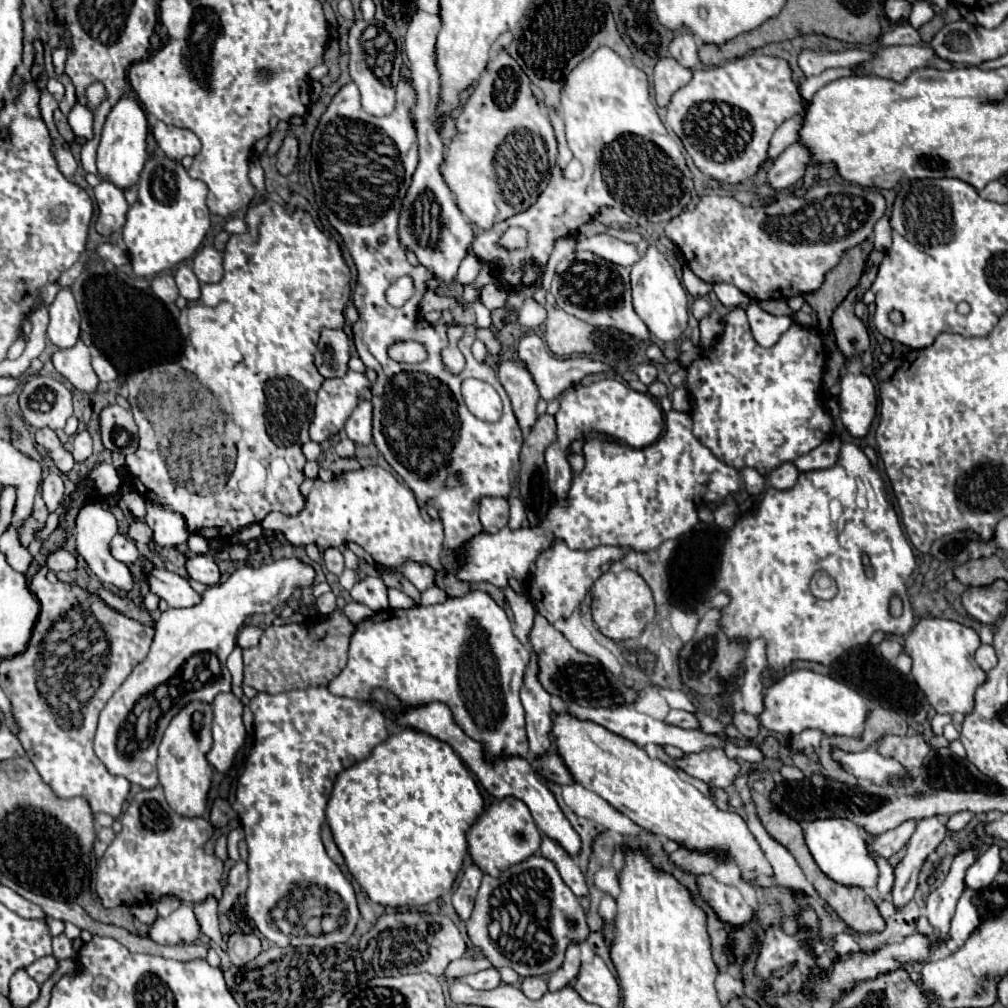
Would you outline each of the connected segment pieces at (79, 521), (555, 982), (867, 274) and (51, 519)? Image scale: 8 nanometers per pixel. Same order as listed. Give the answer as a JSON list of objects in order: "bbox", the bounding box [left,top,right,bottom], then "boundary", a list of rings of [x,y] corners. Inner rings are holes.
[{"bbox":[74,499,132,591],"boundary":[[[92,499],[86,505],[82,505],[82,509],[80,509],[78,517],[76,517],[76,529],[74,529],[78,555],[84,557],[90,571],[96,573],[102,583],[112,583],[112,585],[116,585],[116,587],[120,587],[124,591],[130,591],[132,589],[132,573],[130,573],[130,569],[124,563],[114,561],[114,557],[108,551],[108,543],[116,533],[118,533],[116,517],[110,513],[110,509],[108,509],[108,505],[104,501]]]},{"bbox":[548,941,582,991],"boundary":[[[574,941],[574,943],[568,945],[566,959],[564,959],[562,967],[558,971],[554,971],[552,977],[550,977],[550,981],[548,981],[548,989],[550,991],[562,989],[564,985],[568,985],[570,981],[576,979],[578,967],[580,967],[580,947],[582,947],[582,943],[578,943],[578,941]]]},{"bbox":[832,251,880,357],"boundary":[[[874,251],[866,261],[866,269],[864,269],[860,283],[846,295],[846,299],[838,305],[838,309],[832,315],[832,329],[836,335],[836,343],[838,343],[838,349],[846,357],[862,355],[870,347],[868,329],[862,323],[862,319],[858,319],[854,315],[854,305],[862,299],[862,295],[874,283],[876,273],[878,273],[878,265],[880,265],[880,253]]]},{"bbox":[34,503,65,541],"boundary":[[[60,503],[60,507],[58,507],[58,509],[54,513],[50,513],[48,515],[44,528],[34,533],[34,539],[38,539],[38,541],[43,541],[46,537],[48,537],[52,533],[53,528],[58,527],[59,516],[65,511],[65,509],[65,505]]]}]

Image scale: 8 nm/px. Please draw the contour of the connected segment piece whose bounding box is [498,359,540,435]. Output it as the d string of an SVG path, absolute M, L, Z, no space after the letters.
M522 359L500 361L498 379L502 381L502 387L508 393L518 425L526 435L526 431L530 431L530 427L538 419L536 415L536 403L540 399L538 385L534 383L534 379L530 379L530 371L526 371L526 363L522 363Z

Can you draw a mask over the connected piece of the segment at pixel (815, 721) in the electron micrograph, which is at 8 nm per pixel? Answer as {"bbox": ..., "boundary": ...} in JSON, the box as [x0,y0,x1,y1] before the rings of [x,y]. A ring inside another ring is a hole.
{"bbox":[756,669,868,737],"boundary":[[[798,669],[782,679],[774,681],[770,687],[762,691],[764,695],[764,711],[762,715],[756,715],[760,719],[762,727],[770,727],[770,731],[776,731],[778,735],[796,735],[804,729],[820,729],[826,735],[852,735],[858,737],[864,727],[864,719],[868,713],[868,703],[860,693],[850,689],[848,685],[808,671]]]}

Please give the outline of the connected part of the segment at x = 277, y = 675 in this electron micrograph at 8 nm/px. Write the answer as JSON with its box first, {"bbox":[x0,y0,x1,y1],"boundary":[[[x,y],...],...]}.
{"bbox":[242,597,354,695],"boundary":[[[338,597],[336,609],[318,623],[288,623],[270,625],[264,631],[260,645],[242,649],[244,655],[244,683],[260,693],[278,695],[290,689],[306,689],[314,685],[328,685],[344,667],[348,641],[354,633],[354,623],[344,615],[344,597]]]}

